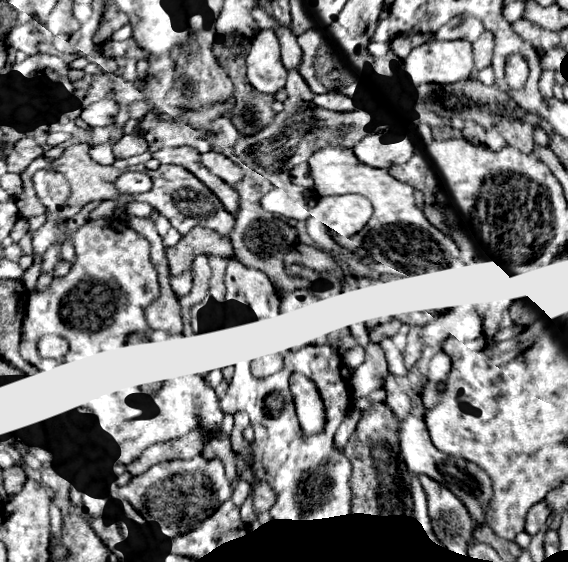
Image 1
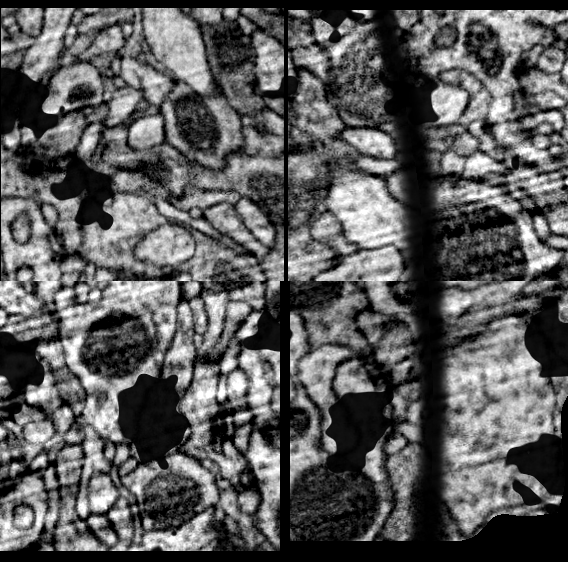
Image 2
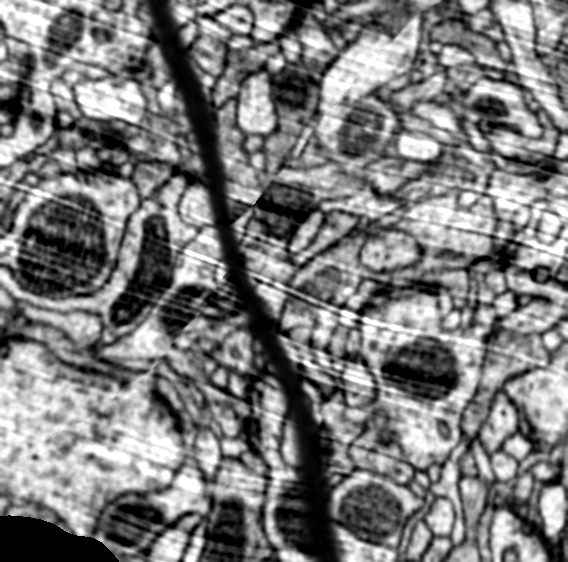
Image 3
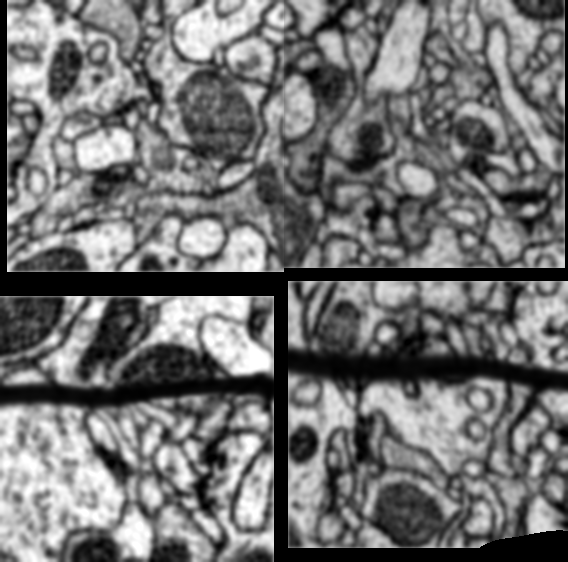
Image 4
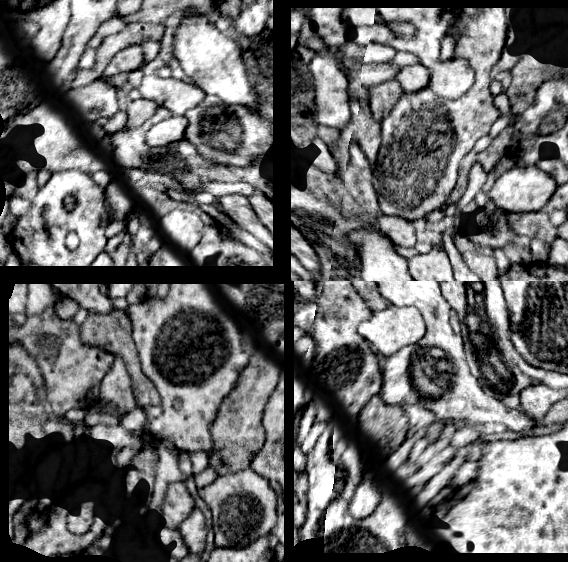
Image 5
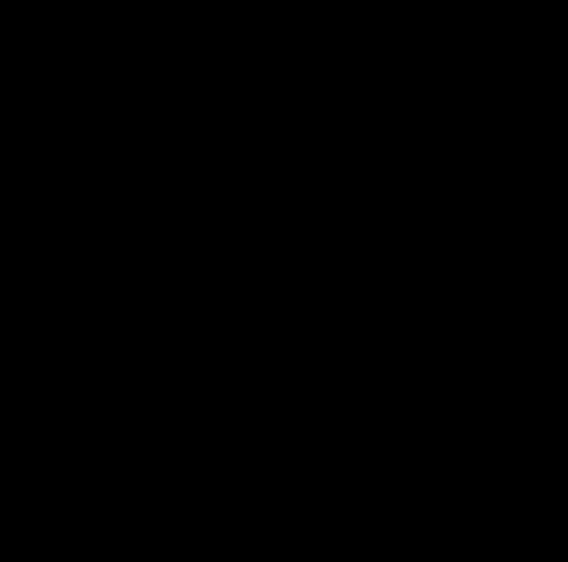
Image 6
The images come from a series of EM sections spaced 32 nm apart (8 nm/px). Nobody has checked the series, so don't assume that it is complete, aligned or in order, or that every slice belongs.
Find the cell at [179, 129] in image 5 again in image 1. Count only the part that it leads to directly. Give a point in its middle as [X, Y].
[98, 115]

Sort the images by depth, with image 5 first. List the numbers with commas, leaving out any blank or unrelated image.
5, 2, 3, 4, 1

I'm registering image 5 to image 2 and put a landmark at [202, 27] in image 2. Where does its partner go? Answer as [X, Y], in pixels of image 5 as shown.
[240, 41]

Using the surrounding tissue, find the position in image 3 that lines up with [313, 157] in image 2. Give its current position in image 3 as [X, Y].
[237, 189]

